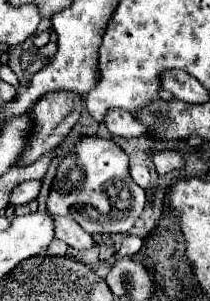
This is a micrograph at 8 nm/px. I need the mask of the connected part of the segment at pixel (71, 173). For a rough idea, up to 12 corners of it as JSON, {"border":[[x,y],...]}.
{"border":[[80,138],[48,198],[88,234],[128,234],[146,192],[114,140]]}

